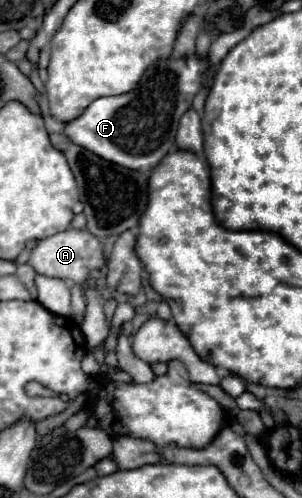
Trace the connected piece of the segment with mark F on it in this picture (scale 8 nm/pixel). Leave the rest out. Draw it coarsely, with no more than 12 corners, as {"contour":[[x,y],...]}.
{"contour":[[162,59],[92,101],[72,143],[146,173],[174,149],[208,59]]}

